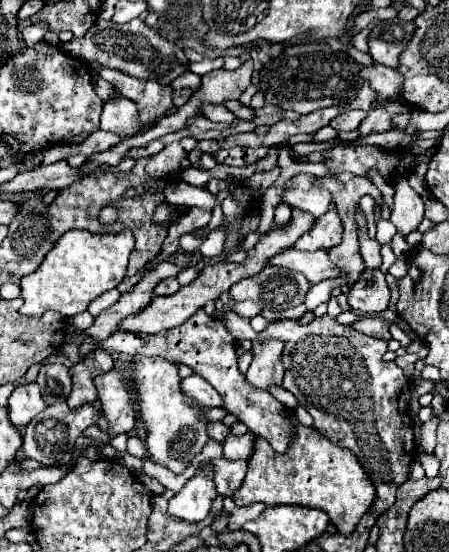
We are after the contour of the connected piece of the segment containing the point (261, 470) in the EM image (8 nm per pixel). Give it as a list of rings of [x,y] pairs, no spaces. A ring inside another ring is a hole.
[[[299,426],[297,438],[285,454],[277,454],[265,438],[255,440],[253,456],[249,458],[247,476],[243,486],[233,496],[237,506],[249,506],[253,502],[273,504],[293,504],[323,510],[339,534],[349,536],[361,516],[375,502],[375,486],[365,474],[351,450],[343,450],[331,444],[313,428]]]

